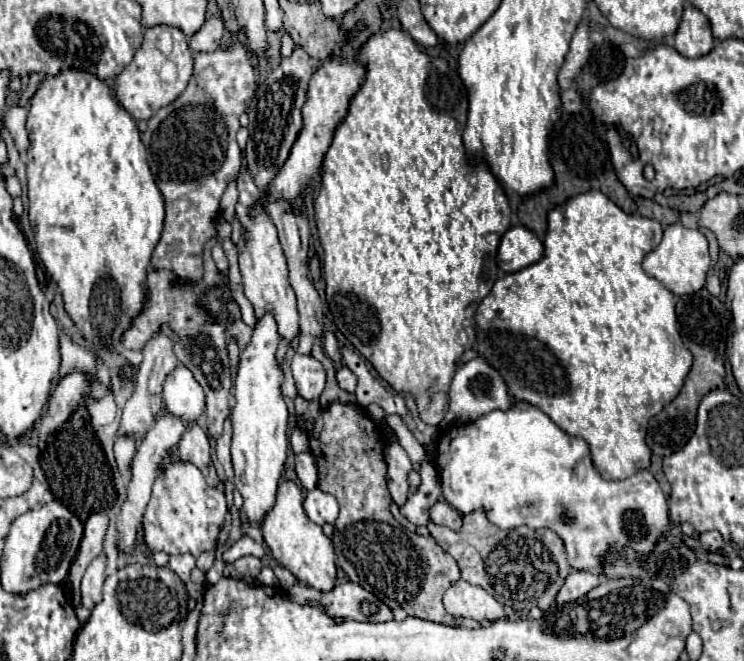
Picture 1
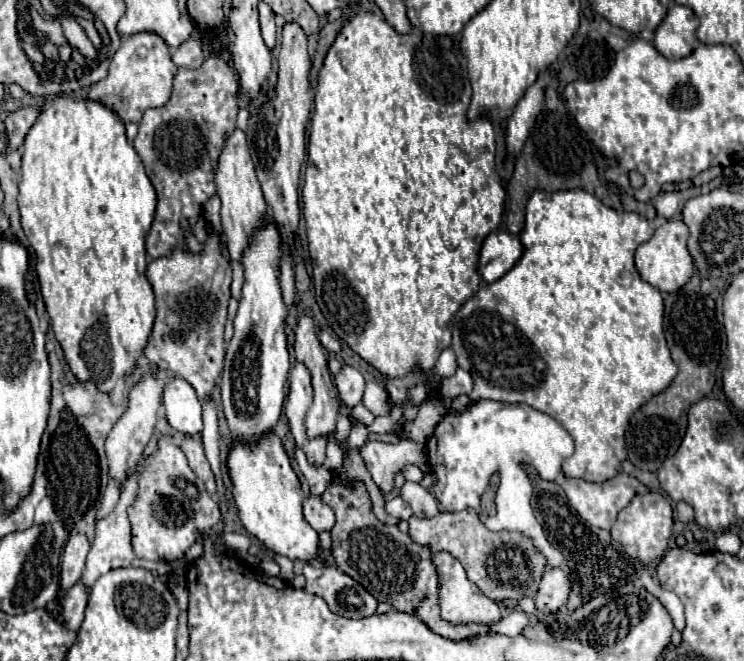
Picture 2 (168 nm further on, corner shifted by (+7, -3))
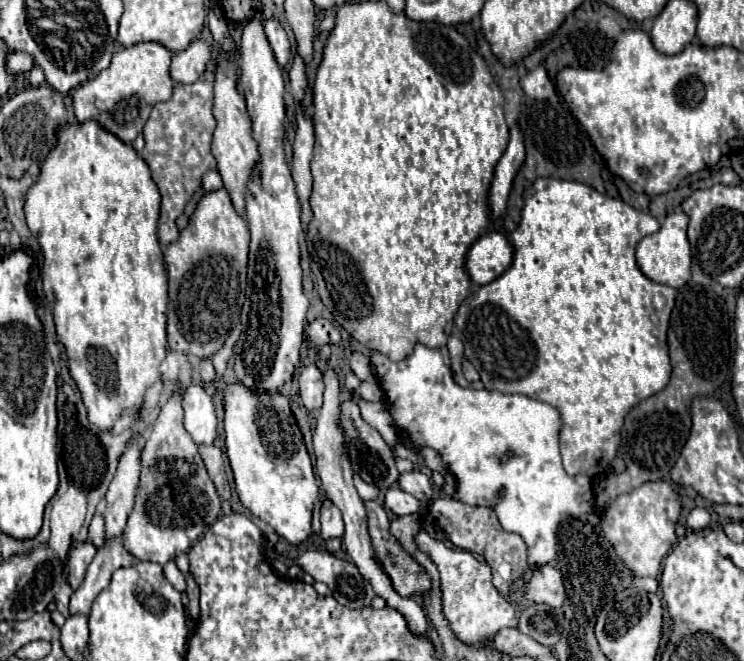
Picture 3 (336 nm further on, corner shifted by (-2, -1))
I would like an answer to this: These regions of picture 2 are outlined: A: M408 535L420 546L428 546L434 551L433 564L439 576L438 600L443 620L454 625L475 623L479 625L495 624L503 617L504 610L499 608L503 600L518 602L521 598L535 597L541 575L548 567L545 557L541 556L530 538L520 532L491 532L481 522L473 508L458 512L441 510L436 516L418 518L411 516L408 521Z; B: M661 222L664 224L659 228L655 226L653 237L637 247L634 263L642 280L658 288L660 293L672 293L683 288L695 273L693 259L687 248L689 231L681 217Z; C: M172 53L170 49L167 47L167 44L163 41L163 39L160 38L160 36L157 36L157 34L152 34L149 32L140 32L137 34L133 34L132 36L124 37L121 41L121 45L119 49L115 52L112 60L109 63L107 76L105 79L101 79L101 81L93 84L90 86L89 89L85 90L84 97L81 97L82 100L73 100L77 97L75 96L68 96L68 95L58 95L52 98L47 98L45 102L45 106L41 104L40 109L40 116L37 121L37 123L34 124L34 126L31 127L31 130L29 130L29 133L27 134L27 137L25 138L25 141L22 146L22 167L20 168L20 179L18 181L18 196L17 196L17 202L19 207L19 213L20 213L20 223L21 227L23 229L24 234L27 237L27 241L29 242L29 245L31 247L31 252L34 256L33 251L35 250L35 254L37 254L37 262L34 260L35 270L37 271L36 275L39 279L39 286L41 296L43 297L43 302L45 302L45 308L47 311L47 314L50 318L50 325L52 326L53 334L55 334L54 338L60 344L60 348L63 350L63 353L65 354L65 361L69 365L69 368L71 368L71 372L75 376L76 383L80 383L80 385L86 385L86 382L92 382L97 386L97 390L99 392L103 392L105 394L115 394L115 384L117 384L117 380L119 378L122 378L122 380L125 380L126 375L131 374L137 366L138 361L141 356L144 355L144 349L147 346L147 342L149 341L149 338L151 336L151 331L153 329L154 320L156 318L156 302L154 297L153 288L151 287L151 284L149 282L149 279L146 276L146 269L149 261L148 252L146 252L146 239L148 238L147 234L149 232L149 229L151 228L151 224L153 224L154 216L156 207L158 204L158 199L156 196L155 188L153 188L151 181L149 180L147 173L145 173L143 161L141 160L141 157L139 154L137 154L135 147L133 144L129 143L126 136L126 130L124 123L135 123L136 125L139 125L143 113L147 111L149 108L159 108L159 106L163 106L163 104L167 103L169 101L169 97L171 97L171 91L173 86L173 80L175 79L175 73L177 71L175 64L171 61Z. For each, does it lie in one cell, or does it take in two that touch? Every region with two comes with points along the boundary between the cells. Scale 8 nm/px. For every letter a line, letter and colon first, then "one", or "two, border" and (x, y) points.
A: two, border (434, 552), (440, 550), (448, 551), (460, 563), (466, 575), (488, 597), (501, 604)
B: one
C: two, border (84, 97), (102, 103), (123, 123)

